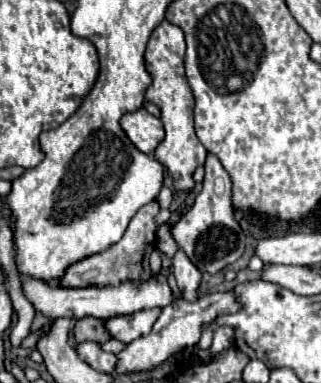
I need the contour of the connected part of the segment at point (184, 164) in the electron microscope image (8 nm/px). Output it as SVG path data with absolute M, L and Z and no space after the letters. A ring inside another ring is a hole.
M163 20L151 34L149 44L147 44L147 52L145 52L145 66L153 78L151 86L145 92L145 100L155 104L161 110L161 120L165 126L165 138L161 140L161 144L155 150L155 158L169 170L169 174L173 176L173 184L177 190L185 190L189 192L195 182L193 182L193 172L197 166L205 164L205 156L203 154L203 146L199 144L195 130L193 130L193 108L195 108L195 100L191 94L191 86L187 84L187 76L185 76L185 36L183 30L167 20Z

